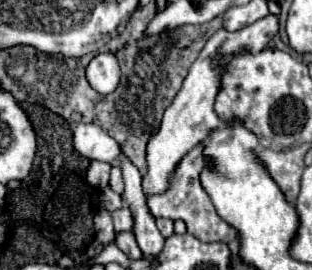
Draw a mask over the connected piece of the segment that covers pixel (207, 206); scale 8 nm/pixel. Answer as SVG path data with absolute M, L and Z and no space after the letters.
M197 144L177 166L175 170L175 180L171 184L171 190L167 190L165 194L157 194L157 196L149 196L147 198L147 206L151 210L153 216L161 216L161 218L171 218L171 220L183 220L187 224L187 232L191 236L195 236L201 242L233 242L239 238L239 232L229 226L223 218L219 218L219 214L215 212L215 206L209 198L209 194L205 192L205 188L201 186L201 172L211 166L211 160L203 154L205 144Z

